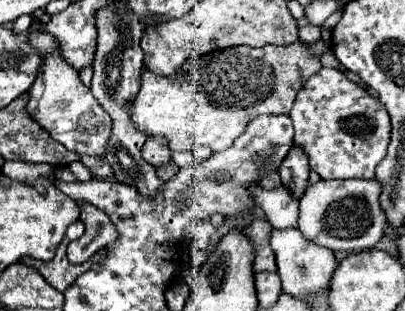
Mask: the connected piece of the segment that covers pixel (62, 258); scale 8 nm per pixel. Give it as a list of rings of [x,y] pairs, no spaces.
[[[66,237],[62,240],[60,246],[58,246],[58,250],[56,250],[56,256],[54,256],[50,262],[40,262],[40,260],[34,260],[34,258],[24,258],[22,262],[24,262],[26,266],[30,266],[30,268],[36,268],[36,270],[46,278],[46,282],[48,282],[52,288],[64,292],[82,272],[86,272],[88,268],[92,268],[92,264],[96,264],[96,262],[102,260],[102,256],[104,256],[104,252],[100,250],[100,252],[94,254],[94,258],[92,258],[90,262],[80,264],[80,266],[74,266],[74,264],[70,264],[68,258],[66,258],[66,248],[69,242],[70,240]]]

